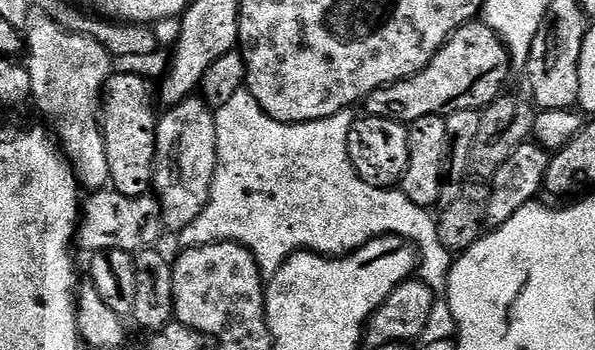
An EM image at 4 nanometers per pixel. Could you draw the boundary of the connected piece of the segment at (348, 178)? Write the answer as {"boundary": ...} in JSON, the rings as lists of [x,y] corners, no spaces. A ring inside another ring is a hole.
{"boundary":[[[244,90],[233,94],[233,98],[228,104],[221,106],[215,112],[215,121],[217,122],[217,170],[213,174],[213,186],[209,194],[209,202],[205,206],[205,210],[201,210],[201,214],[197,214],[195,221],[189,226],[185,226],[183,232],[178,233],[177,240],[180,240],[184,249],[196,248],[202,244],[220,244],[223,240],[232,240],[235,244],[244,244],[253,254],[253,258],[257,262],[259,269],[262,270],[264,277],[271,278],[294,252],[318,252],[321,256],[338,258],[346,253],[355,252],[369,241],[377,239],[378,236],[404,236],[407,240],[412,241],[421,253],[421,278],[423,281],[431,287],[432,292],[436,294],[446,293],[447,275],[451,272],[453,256],[441,242],[436,217],[428,209],[417,206],[417,202],[409,202],[409,198],[405,198],[402,190],[388,190],[377,186],[369,186],[369,182],[365,182],[360,178],[349,158],[349,130],[355,124],[356,119],[356,113],[348,110],[333,114],[329,118],[314,120],[308,124],[286,124],[285,122],[271,120],[269,114],[265,114],[265,110],[257,102],[257,98],[253,98],[251,92]]]}

